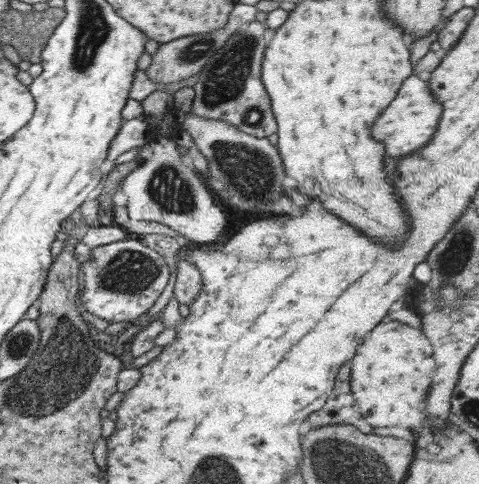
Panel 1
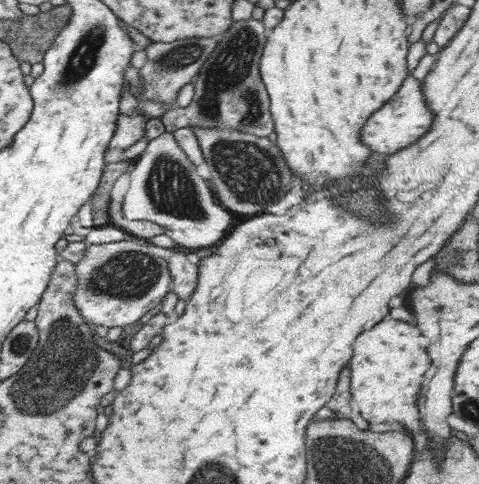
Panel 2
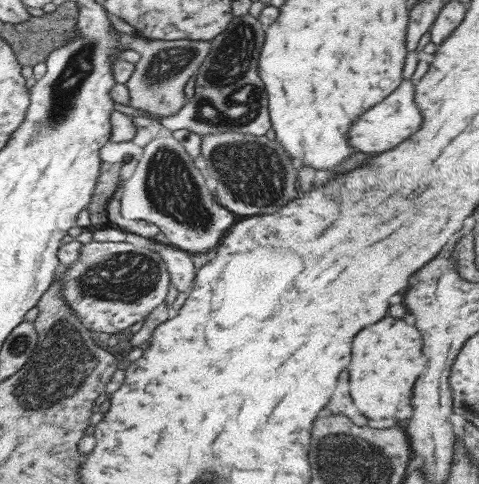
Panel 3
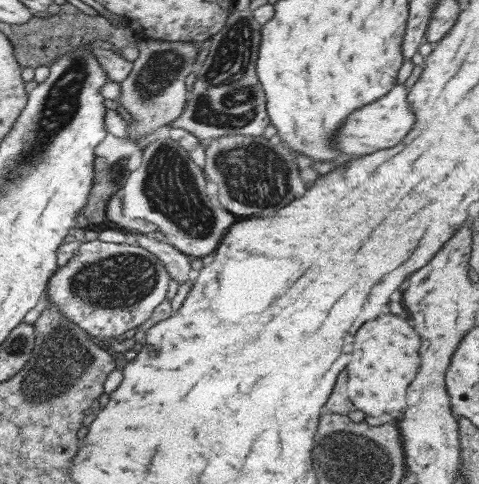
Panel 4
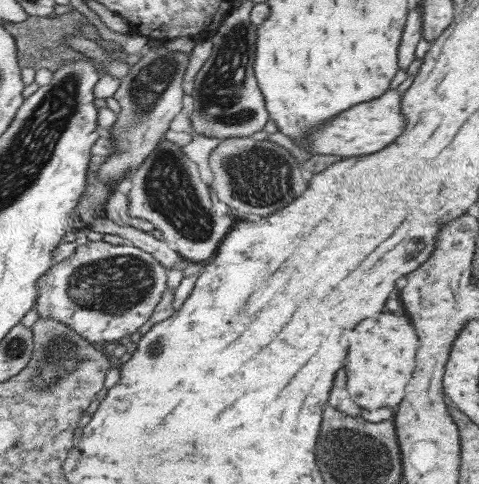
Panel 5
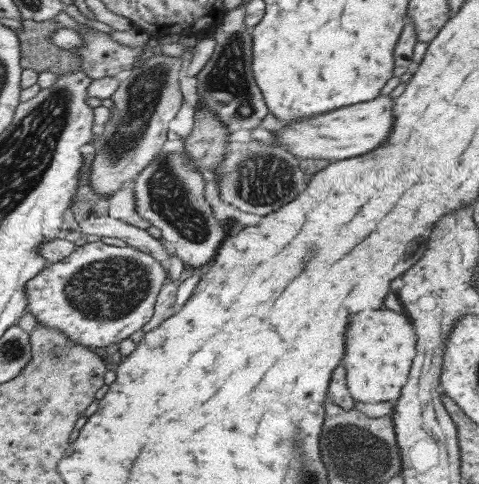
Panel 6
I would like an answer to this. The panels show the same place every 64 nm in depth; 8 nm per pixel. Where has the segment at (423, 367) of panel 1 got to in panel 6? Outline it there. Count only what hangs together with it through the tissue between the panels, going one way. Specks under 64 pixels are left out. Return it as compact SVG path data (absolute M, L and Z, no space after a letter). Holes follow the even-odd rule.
M365 310L363 314L355 314L355 322L351 322L351 330L347 330L347 382L351 388L351 396L355 402L379 406L381 402L397 402L401 386L405 384L407 372L411 372L411 360L415 356L415 334L405 316L395 314L391 310Z

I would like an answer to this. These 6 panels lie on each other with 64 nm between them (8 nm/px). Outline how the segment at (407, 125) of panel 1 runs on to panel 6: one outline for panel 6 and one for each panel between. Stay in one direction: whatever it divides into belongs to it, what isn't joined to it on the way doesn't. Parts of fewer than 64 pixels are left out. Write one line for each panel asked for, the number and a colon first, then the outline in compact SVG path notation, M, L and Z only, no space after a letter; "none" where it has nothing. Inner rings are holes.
2: M407 76L407 82L403 82L403 90L399 90L399 94L395 94L395 98L391 98L391 102L387 102L383 110L379 110L379 114L375 114L375 118L371 118L367 126L363 126L361 142L367 144L373 152L379 152L385 156L397 154L397 150L403 150L415 144L419 138L423 138L423 134L427 134L427 130L431 128L431 118L433 118L433 112L427 108L423 100L421 82Z
3: M403 80L403 86L391 94L391 98L385 98L381 104L371 110L371 114L361 114L359 122L355 122L355 128L351 130L351 144L355 150L363 154L385 154L393 150L395 146L403 144L407 138L411 138L415 132L421 130L421 114L415 104L415 86L411 80Z
4: M399 84L395 86L395 90L385 94L381 100L359 108L359 112L351 114L343 130L335 136L335 146L343 150L345 154L355 154L355 156L367 156L367 154L375 154L379 150L397 146L415 124L415 114L409 108L407 94L409 90L405 90L405 86Z
5: M389 90L381 98L373 102L363 102L349 112L343 112L337 120L327 122L327 126L321 126L309 140L311 148L305 148L315 154L331 154L331 156L341 156L341 158L359 158L359 156L369 156L375 154L387 146L391 146L405 130L407 120L401 114L401 94L395 90Z
6: M379 96L371 102L363 102L357 106L347 106L343 110L335 110L331 114L323 114L317 118L307 118L303 122L295 122L291 126L283 126L277 132L279 146L287 148L291 154L299 158L325 158L333 162L343 162L349 158L359 158L377 150L393 132L393 100L389 96Z

